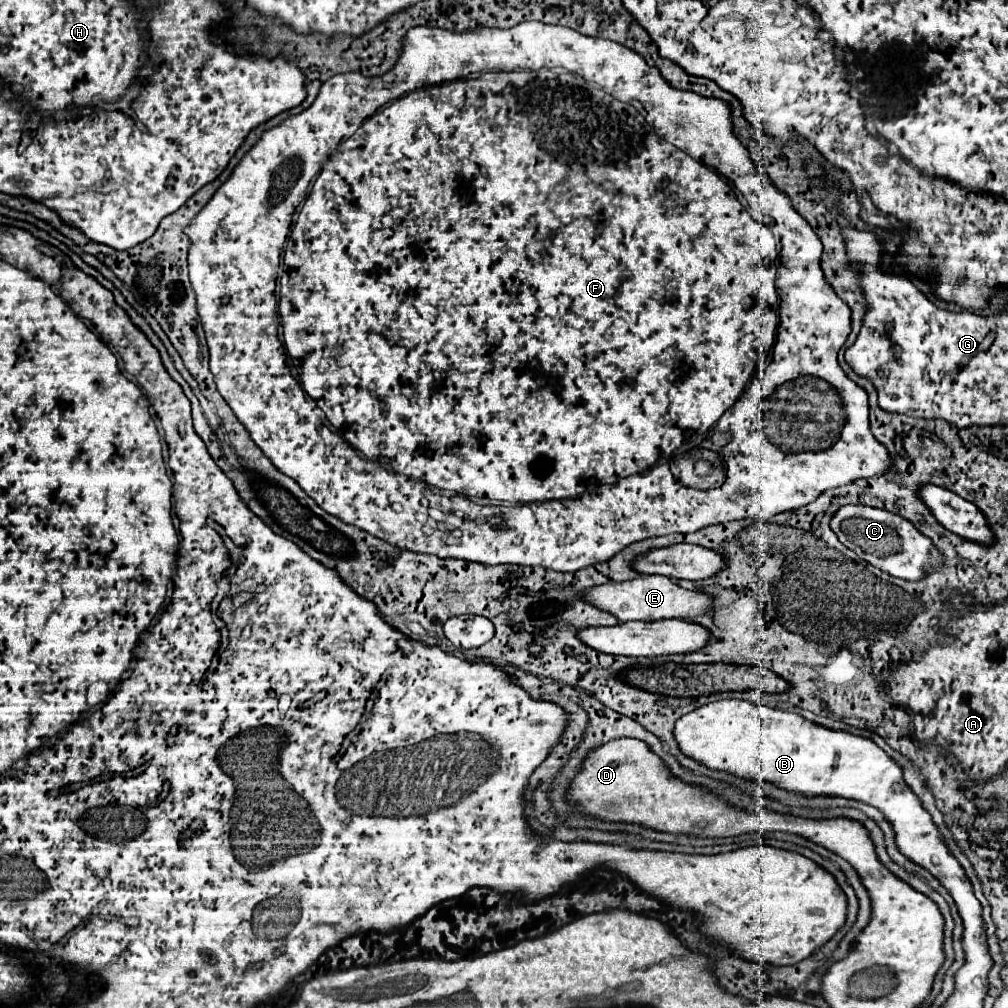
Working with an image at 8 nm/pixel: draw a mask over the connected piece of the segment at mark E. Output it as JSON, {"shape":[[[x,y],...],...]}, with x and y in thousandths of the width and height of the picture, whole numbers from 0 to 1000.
{"shape":[[[634,570],[620,578],[600,578],[592,580],[588,584],[582,584],[578,588],[578,594],[612,612],[612,616],[652,616],[652,614],[684,614],[693,608],[699,608],[707,594],[701,588],[689,588],[676,584],[672,578],[668,578],[664,572],[654,570]]]}

